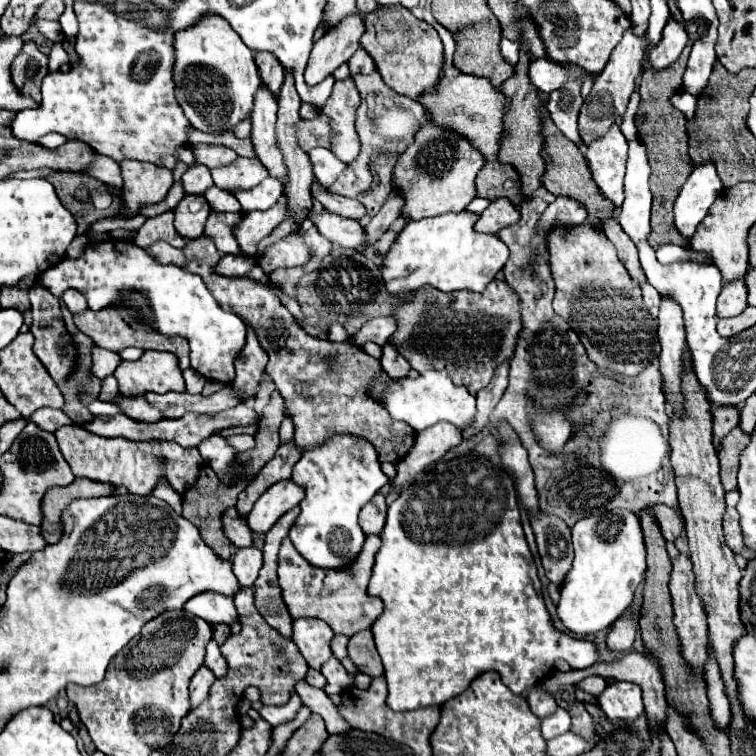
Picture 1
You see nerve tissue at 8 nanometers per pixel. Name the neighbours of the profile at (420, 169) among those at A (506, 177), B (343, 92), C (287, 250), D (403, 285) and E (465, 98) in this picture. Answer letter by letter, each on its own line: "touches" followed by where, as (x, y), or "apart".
A: touches (476, 179)
B: apart
C: apart
D: touches (438, 214)
E: touches (461, 134)

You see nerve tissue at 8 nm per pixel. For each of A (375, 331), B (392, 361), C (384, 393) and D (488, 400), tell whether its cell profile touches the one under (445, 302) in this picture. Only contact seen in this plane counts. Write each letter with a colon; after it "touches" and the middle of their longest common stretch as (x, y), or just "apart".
A: touches (395, 327)
B: touches (399, 353)
C: touches (449, 378)
D: touches (492, 374)

